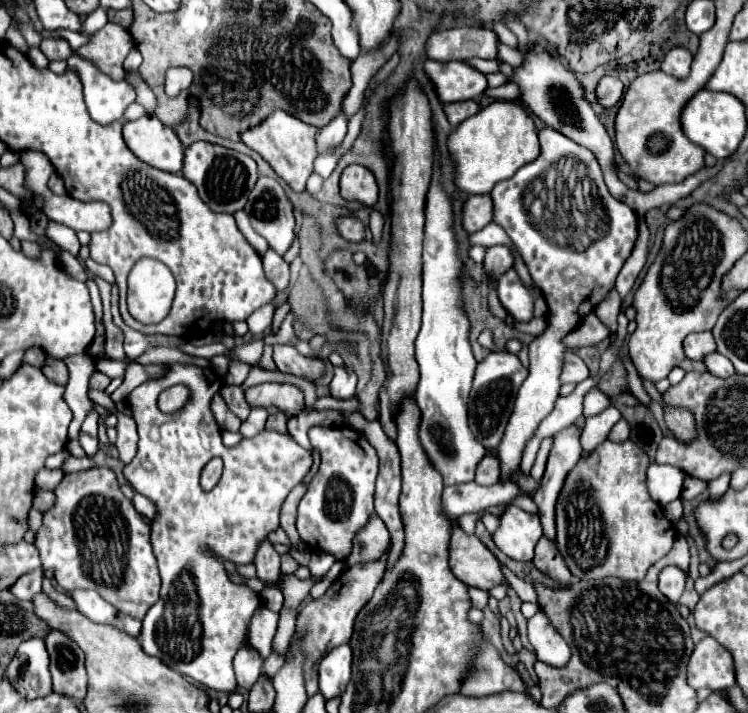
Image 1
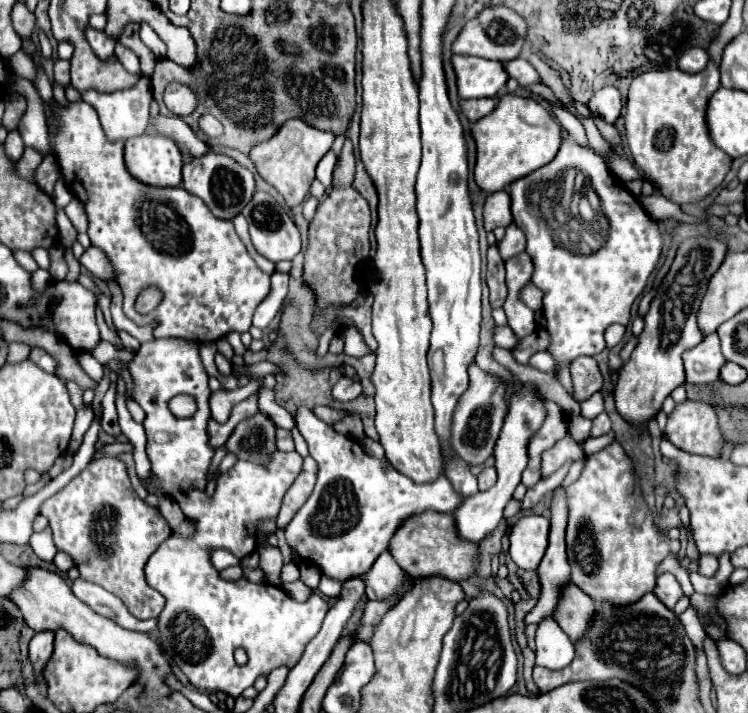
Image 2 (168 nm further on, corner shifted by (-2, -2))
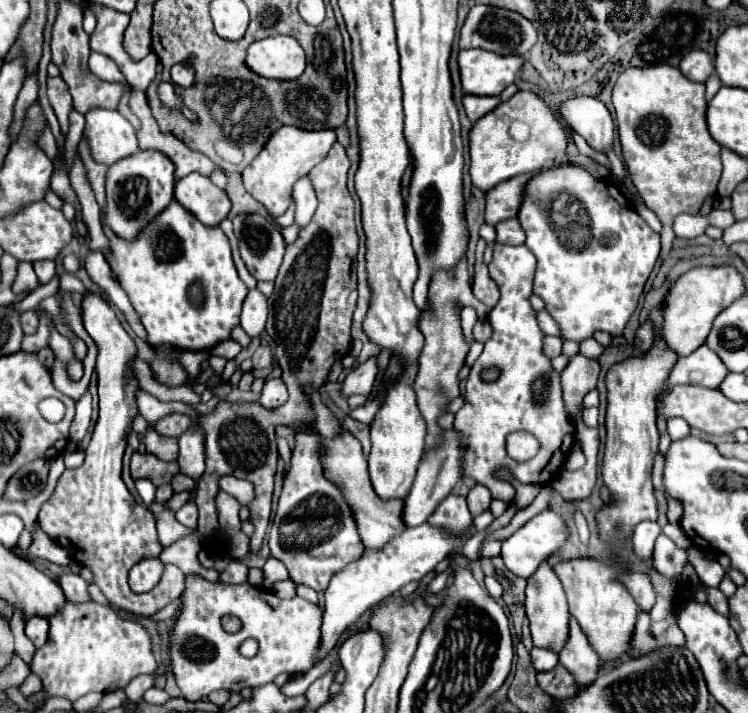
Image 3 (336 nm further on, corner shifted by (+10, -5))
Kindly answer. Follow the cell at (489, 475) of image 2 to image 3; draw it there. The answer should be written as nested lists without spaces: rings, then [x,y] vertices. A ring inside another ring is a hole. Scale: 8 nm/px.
[[[474,485],[474,487],[470,489],[466,501],[468,501],[468,509],[470,509],[472,517],[478,517],[478,515],[482,515],[484,511],[488,511],[492,497],[490,497],[490,491],[488,491],[484,485]]]

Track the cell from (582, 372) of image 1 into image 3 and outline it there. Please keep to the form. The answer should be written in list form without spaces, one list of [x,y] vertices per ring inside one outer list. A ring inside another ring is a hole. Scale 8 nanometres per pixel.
[[[584,355],[572,357],[568,367],[562,371],[562,389],[564,389],[564,403],[572,417],[578,413],[578,405],[582,397],[596,387],[600,375],[598,359],[588,359]]]

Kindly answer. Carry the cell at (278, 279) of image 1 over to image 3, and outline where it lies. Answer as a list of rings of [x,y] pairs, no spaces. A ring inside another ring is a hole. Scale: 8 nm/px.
[[[250,289],[242,305],[240,327],[250,337],[258,337],[264,331],[266,317],[268,317],[268,299],[258,289]]]

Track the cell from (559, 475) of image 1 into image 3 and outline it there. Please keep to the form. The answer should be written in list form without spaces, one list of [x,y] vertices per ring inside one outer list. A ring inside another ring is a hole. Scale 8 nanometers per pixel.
[[[546,561],[538,567],[536,575],[532,575],[528,579],[528,587],[526,587],[526,615],[528,615],[528,621],[530,621],[534,647],[544,647],[544,649],[560,653],[562,647],[568,641],[570,613],[568,613],[568,603],[566,603],[566,595],[564,595],[562,583],[560,583],[560,579],[556,579],[556,573],[550,569],[550,565]]]

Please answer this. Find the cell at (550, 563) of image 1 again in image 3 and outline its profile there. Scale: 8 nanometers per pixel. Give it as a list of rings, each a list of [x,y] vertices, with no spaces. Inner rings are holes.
[[[570,619],[570,637],[568,637],[566,647],[560,653],[560,665],[566,667],[576,677],[578,691],[592,685],[600,673],[600,669],[598,669],[600,659],[598,659],[596,651],[592,651],[590,643],[588,643],[584,631],[580,629],[580,625],[576,623],[576,619]]]

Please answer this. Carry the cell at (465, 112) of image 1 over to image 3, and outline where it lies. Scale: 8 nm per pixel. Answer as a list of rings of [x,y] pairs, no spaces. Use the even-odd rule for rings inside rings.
[[[464,95],[464,109],[468,119],[474,123],[492,109],[496,109],[500,103],[500,97],[480,97],[480,95]]]

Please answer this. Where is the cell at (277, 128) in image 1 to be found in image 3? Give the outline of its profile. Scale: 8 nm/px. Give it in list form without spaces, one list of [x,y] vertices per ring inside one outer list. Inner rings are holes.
[[[282,127],[268,139],[260,155],[242,171],[242,181],[246,191],[258,199],[272,215],[282,215],[290,201],[292,201],[292,187],[296,179],[310,173],[312,167],[316,167],[330,151],[332,143],[336,141],[334,129],[322,129],[322,131],[302,131],[298,127]]]

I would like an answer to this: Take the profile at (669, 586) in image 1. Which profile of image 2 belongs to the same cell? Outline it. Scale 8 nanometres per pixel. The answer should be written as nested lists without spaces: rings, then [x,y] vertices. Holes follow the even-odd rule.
[[[664,574],[658,578],[656,582],[656,588],[654,588],[654,594],[672,610],[676,606],[676,602],[684,596],[682,588],[680,588],[680,582],[672,576],[672,574]]]

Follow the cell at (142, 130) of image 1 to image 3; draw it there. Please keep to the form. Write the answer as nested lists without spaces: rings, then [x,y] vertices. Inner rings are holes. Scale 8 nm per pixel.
[[[138,151],[128,159],[120,159],[120,163],[114,163],[106,173],[106,207],[102,211],[102,223],[108,223],[120,239],[136,239],[136,235],[172,203],[174,183],[174,163],[158,151]]]

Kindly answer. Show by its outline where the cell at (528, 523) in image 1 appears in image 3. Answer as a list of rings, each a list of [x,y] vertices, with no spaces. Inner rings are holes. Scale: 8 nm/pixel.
[[[548,509],[540,515],[536,515],[534,519],[530,519],[524,527],[520,527],[512,537],[508,537],[502,543],[502,553],[500,553],[502,561],[510,573],[528,579],[540,567],[542,561],[550,559],[554,553],[558,553],[564,547],[568,535],[570,535],[570,531],[568,531],[564,519],[558,513]]]

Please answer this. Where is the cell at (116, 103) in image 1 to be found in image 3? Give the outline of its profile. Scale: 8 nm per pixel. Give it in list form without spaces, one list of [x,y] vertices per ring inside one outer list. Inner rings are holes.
[[[92,109],[86,113],[84,139],[96,163],[112,165],[138,151],[138,139],[132,125],[114,109]]]

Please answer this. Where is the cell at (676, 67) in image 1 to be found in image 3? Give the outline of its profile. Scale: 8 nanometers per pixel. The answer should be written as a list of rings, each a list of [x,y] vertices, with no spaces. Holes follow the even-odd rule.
[[[692,51],[680,61],[680,71],[696,83],[706,83],[708,77],[714,73],[712,57],[706,51]]]

